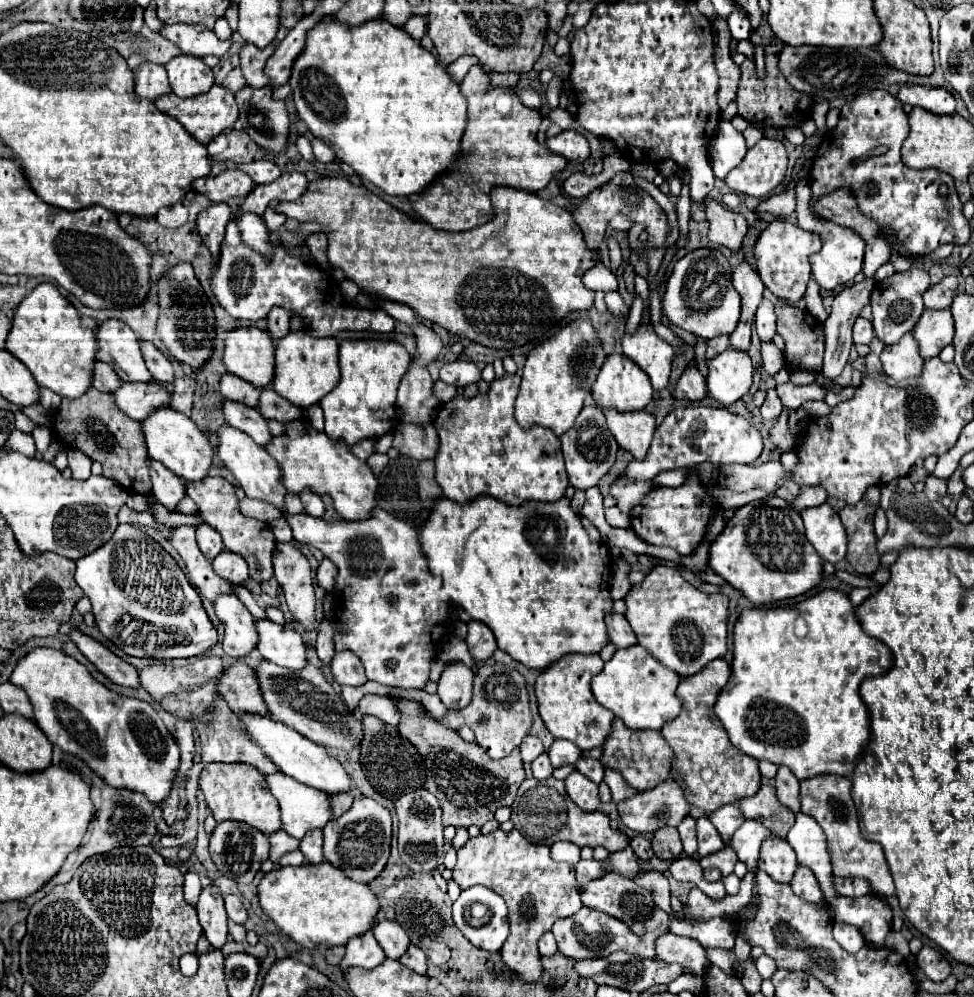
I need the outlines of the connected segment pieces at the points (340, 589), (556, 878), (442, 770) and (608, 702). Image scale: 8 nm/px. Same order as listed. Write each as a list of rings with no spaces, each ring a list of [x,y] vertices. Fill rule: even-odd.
[[[382,509],[374,511],[374,515],[364,521],[326,523],[324,519],[310,517],[306,513],[286,515],[286,521],[294,531],[294,541],[314,545],[338,567],[334,585],[334,651],[352,651],[362,661],[370,681],[402,689],[424,689],[430,681],[430,663],[438,653],[438,645],[442,643],[442,637],[450,635],[452,631],[450,606],[453,604],[453,607],[458,608],[462,605],[450,599],[444,589],[444,579],[430,573],[426,557],[422,557],[418,531],[410,523],[392,517]]]
[[[500,829],[488,833],[488,835],[480,835],[476,839],[468,839],[468,843],[456,851],[458,853],[458,861],[456,867],[452,871],[452,879],[458,883],[458,887],[464,891],[476,883],[484,885],[486,889],[492,889],[494,893],[498,893],[506,905],[508,905],[508,919],[510,919],[510,935],[504,941],[500,955],[502,961],[514,971],[518,973],[522,979],[526,981],[538,981],[542,977],[542,965],[540,965],[540,953],[538,953],[538,939],[552,929],[554,921],[560,917],[570,917],[572,913],[578,913],[582,907],[580,901],[580,887],[576,883],[574,877],[574,867],[568,863],[556,863],[550,857],[550,847],[542,847],[542,843],[530,843],[528,839],[524,839],[522,833],[518,831],[510,831],[504,833]]]
[[[392,699],[400,711],[398,731],[418,749],[426,763],[426,789],[440,801],[442,821],[452,827],[482,827],[494,819],[498,807],[512,805],[520,783],[524,781],[524,767],[520,751],[514,749],[504,759],[488,757],[476,743],[464,741],[456,731],[440,725],[438,721],[426,719],[420,703]]]
[[[632,645],[616,651],[604,665],[604,671],[592,679],[592,693],[600,705],[620,717],[632,731],[660,731],[664,723],[676,719],[682,709],[682,699],[676,695],[680,681],[682,677],[660,665],[650,651],[640,645]]]

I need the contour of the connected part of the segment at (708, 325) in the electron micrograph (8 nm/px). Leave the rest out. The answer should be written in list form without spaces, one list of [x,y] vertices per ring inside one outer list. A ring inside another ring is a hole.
[[[696,249],[674,263],[662,295],[664,315],[672,325],[694,333],[702,339],[732,335],[740,319],[740,295],[732,285],[732,269],[718,249]]]

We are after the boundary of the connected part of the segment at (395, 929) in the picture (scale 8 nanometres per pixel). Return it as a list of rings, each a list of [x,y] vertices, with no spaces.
[[[382,919],[382,921],[376,923],[376,927],[374,927],[372,931],[374,931],[376,941],[378,941],[380,947],[384,949],[386,957],[390,957],[390,959],[400,959],[400,957],[406,953],[408,945],[410,945],[410,939],[408,939],[406,931],[404,931],[396,921],[386,921],[386,919]]]

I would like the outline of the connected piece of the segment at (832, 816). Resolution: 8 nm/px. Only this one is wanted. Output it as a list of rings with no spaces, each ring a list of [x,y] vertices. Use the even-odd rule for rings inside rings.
[[[820,775],[812,779],[804,779],[800,781],[800,795],[802,795],[802,813],[812,815],[828,837],[830,855],[834,859],[834,875],[862,877],[872,885],[874,893],[880,893],[882,897],[892,897],[896,889],[892,883],[888,863],[884,861],[884,851],[878,843],[864,839],[860,833],[858,811],[850,795],[850,779],[840,775]]]

